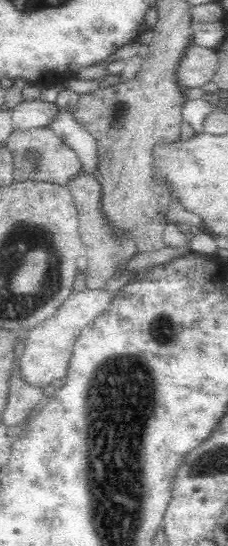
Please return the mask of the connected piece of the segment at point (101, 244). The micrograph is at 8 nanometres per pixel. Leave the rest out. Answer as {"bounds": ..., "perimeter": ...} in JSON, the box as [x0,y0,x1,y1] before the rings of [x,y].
{"bounds":[69,174,140,289],"perimeter":[[[85,174],[70,183],[69,192],[74,202],[77,213],[77,230],[79,240],[83,245],[83,251],[87,257],[87,287],[91,289],[106,288],[106,282],[115,273],[118,273],[124,265],[132,263],[132,259],[140,254],[138,236],[132,228],[122,228],[112,222],[108,212],[104,210],[104,188],[98,182],[98,178]]]}

